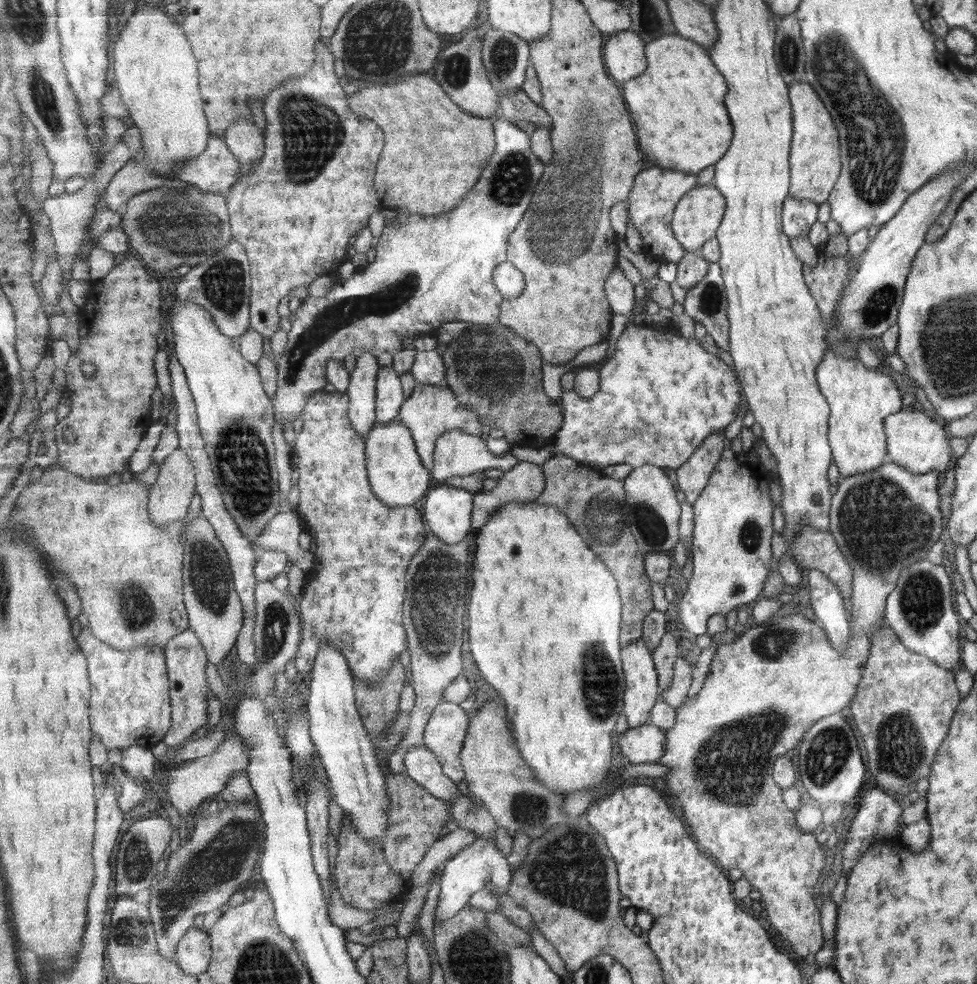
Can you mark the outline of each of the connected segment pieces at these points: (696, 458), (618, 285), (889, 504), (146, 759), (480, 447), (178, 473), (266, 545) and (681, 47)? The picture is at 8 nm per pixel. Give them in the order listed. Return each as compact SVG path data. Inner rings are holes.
M719 433L708 434L696 453L683 465L676 469L677 485L685 500L694 505L701 497L708 478L714 472L716 462L720 460L723 450L723 438Z
M618 265L609 275L605 290L614 314L622 314L627 321L639 315L641 307L635 302L635 285L625 278Z
M887 460L887 461L886 461L886 462L884 462L884 463L883 463L883 464L880 464L880 465L879 465L879 466L878 466L878 467L875 467L875 468L874 468L874 469L873 469L873 470L870 470L870 471L867 471L867 472L862 472L862 473L861 473L861 474L854 474L854 475L853 475L853 476L848 476L848 477L843 477L843 480L841 480L841 484L839 484L839 485L837 485L837 486L838 486L838 488L837 488L837 490L836 490L836 492L835 492L835 494L833 494L833 495L832 495L832 496L831 496L831 499L830 499L830 507L829 507L829 510L828 510L828 512L827 512L827 513L828 513L828 519L829 519L829 524L828 524L828 531L829 531L829 532L830 532L830 533L831 533L831 536L832 536L832 537L833 537L833 538L834 538L834 539L835 539L835 542L836 542L836 543L837 543L837 548L839 548L839 550L840 550L840 551L841 551L841 554L843 554L843 558L845 558L845 560L846 560L846 561L847 561L847 564L848 564L848 565L849 565L849 568L850 568L850 570L851 570L851 572L852 572L852 581L851 581L851 596L850 596L850 612L849 612L849 614L850 614L850 618L849 618L849 638L848 638L848 645L847 645L847 646L846 646L846 648L844 648L844 650L833 650L833 648L831 648L831 645L830 645L830 644L829 644L829 641L828 641L828 640L827 640L827 637L826 637L826 636L825 636L825 633L823 633L823 632L822 632L822 631L821 631L821 626L819 626L819 625L818 625L818 624L817 624L817 622L816 622L816 621L814 621L814 620L813 620L813 619L812 619L812 617L810 617L810 618L809 618L809 619L807 619L807 617L805 617L805 616L803 616L803 614L799 614L799 613L797 613L797 612L795 612L795 613L793 613L793 614L791 614L791 615L787 615L787 616L781 616L781 617L778 617L778 616L775 616L775 617L774 617L774 618L773 618L773 619L772 619L772 620L770 620L770 621L769 621L769 622L767 622L767 623L765 623L765 624L764 624L764 625L757 625L757 626L753 626L753 627L751 627L751 628L749 628L749 629L747 629L747 630L743 630L743 631L742 631L742 632L741 632L741 633L740 633L740 634L739 634L739 635L737 635L737 636L736 636L736 637L735 637L735 639L734 639L734 641L733 641L733 642L731 642L731 643L721 643L721 644L720 644L720 645L719 645L719 646L718 646L718 647L717 647L717 650L716 650L716 651L715 651L715 652L714 652L714 656L712 656L712 657L711 657L711 660L710 660L710 665L709 665L709 666L708 666L708 671L707 671L707 672L706 672L706 675L705 675L705 678L704 678L704 681L703 681L703 684L702 684L702 685L701 685L701 690L700 690L700 691L699 691L699 694L697 694L697 698L696 698L696 699L695 699L695 700L692 700L692 701L690 701L690 700L689 700L689 699L687 699L687 700L686 700L686 701L685 701L685 702L684 702L684 703L683 703L683 704L682 704L682 705L681 705L681 706L680 706L680 707L678 707L678 708L677 708L677 722L676 722L676 725L675 725L675 726L673 726L673 728L672 728L672 729L669 729L669 730L668 730L668 731L666 731L666 734L667 734L667 737L668 737L668 741L667 741L667 742L666 742L666 751L665 751L665 754L664 754L664 756L663 756L663 758L661 758L661 760L659 760L659 763L660 763L660 764L664 764L664 765L665 765L665 766L668 766L668 768L670 768L670 769L669 769L669 770L668 770L668 774L667 774L667 776L665 776L665 779L666 779L666 784L667 784L667 785L668 785L668 786L670 786L670 788L671 788L671 792L673 792L673 793L674 793L674 795L675 795L675 796L677 796L677 797L678 797L678 798L679 798L679 800L680 800L680 802L681 802L681 804L682 804L682 810L683 810L683 812L684 812L684 816L685 816L685 818L686 818L686 821L687 821L687 822L689 822L689 826L690 826L690 830L693 830L693 835L694 835L694 836L695 836L695 837L696 837L696 838L697 838L697 841L698 841L698 842L699 842L699 843L700 843L700 844L701 844L701 848L702 848L702 849L704 849L704 850L705 850L705 851L706 851L706 852L707 852L707 853L709 853L709 854L710 854L710 856L711 856L711 857L713 857L713 858L715 858L715 859L716 859L716 860L717 860L717 863L719 863L719 864L720 864L720 866L721 866L721 869L722 869L722 870L725 870L725 871L726 871L726 872L727 872L727 871L729 871L729 870L731 870L731 869L739 869L739 871L741 871L741 874L742 874L742 877L743 877L743 878L744 878L744 879L745 879L745 880L746 880L746 881L747 881L747 882L748 882L748 883L749 883L749 884L750 884L750 888L751 888L751 889L752 889L752 890L753 890L753 891L757 891L757 892L759 892L759 894L760 894L760 895L762 895L762 896L761 896L761 899L760 899L760 902L759 902L759 905L758 905L758 906L757 906L757 908L762 908L762 909L763 909L763 912L762 912L762 913L763 913L763 915L764 915L764 917L765 917L765 920L767 920L767 922L769 922L769 924L771 924L771 926L773 926L773 930L777 930L777 934L779 934L779 936L781 936L781 938L783 938L783 940L787 940L787 942L790 942L790 946L789 946L789 948L791 948L791 951L790 951L790 955L791 955L791 956L795 956L795 955L796 955L796 956L801 956L801 957L805 957L805 956L807 956L807 954L815 954L815 952L817 952L817 950L819 950L819 949L820 949L820 948L821 948L821 947L822 947L822 943L823 943L823 939L822 939L822 937L821 937L821 929L820 929L820 927L819 927L819 911L817 911L817 908L815 908L815 902L813 902L813 889L814 889L814 886L816 886L816 885L815 885L815 884L816 884L816 882L817 882L817 879L818 879L818 878L819 878L819 875L820 875L820 874L821 874L821 871L822 871L822 870L823 870L823 867L825 867L825 862L824 862L824 857L823 857L823 853L824 853L824 852L823 852L823 851L822 851L822 850L823 850L823 848L821 848L821 846L820 846L820 845L819 845L819 844L817 844L817 842L816 842L816 836L815 836L815 832L812 832L812 833L803 833L803 832L802 832L802 831L799 831L799 830L798 830L798 829L797 829L797 825L796 825L796 822L795 822L795 819L794 819L794 811L790 811L790 810L789 810L789 809L788 809L788 808L787 808L787 807L786 807L786 806L785 806L785 805L784 805L784 804L783 804L783 801L782 801L782 796L781 796L781 791L782 791L782 790L781 790L781 789L780 789L780 788L779 788L779 787L778 787L778 786L777 786L777 785L776 785L776 782L775 782L775 781L774 781L774 780L773 780L773 779L772 779L772 770L771 770L771 769L770 769L770 768L769 768L769 767L768 767L768 764L767 764L767 770L765 770L765 754L767 754L767 758L769 758L769 760L771 760L771 762L772 762L772 761L774 761L774 760L775 760L775 759L776 759L776 758L777 758L777 757L779 757L779 756L783 756L783 754L785 754L785 752L787 752L787 750L789 750L789 748L793 748L793 746L795 746L795 744L797 744L797 742L799 742L799 740L801 740L801 739L802 739L802 736L803 736L803 733L804 733L804 732L805 732L805 731L806 731L806 730L807 730L807 729L808 729L808 728L809 728L809 727L810 727L810 726L811 726L811 725L812 725L812 724L813 724L813 723L814 723L814 722L817 722L817 720L819 720L819 719L820 719L820 718L823 718L823 717L826 717L826 716L829 716L829 715L831 715L831 714L835 714L835 713L839 713L839 712L840 712L840 710L841 710L841 709L842 709L842 708L845 708L845 706L848 706L848 703L849 703L849 702L850 702L850 700L851 700L851 697L852 697L852 696L853 696L853 694L855 694L855 691L856 691L856 684L857 684L857 683L858 683L858 682L859 682L859 681L860 681L860 676L861 676L861 673L860 673L860 670L861 670L861 669L862 669L862 664L863 664L863 663L864 663L864 662L865 662L865 659L866 659L866 654L867 654L867 653L868 653L868 650L869 650L869 645L870 645L870 644L869 644L869 639L868 639L868 638L869 638L869 637L870 637L870 635L871 635L871 634L873 634L873 632L875 632L875 630L877 630L877 628L879 628L879 624L883 624L883 623L884 623L884 622L883 622L883 620L884 620L884 618L883 618L883 615L884 615L884 606L885 606L885 601L886 601L886 598L887 598L887 595L888 595L888 594L889 594L889 593L890 593L890 592L891 592L891 591L892 591L892 590L893 590L893 587L894 587L894 586L895 586L895 583L896 583L896 580L897 580L897 577L898 577L898 576L899 576L899 573L900 573L900 570L901 570L901 569L902 569L902 568L905 568L905 567L908 567L908 566L909 566L909 565L910 565L910 564L913 564L913 562L917 562L917 561L918 561L918 560L923 560L923 559L925 559L925 558L926 558L926 552L927 552L927 550L929 550L929 548L931 548L931 545L932 545L932 544L933 544L933 542L935 542L935 541L937 541L937 540L939 540L939 539L938 539L938 538L939 538L939 533L940 533L940 532L941 532L941 530L943 530L943 528L942 528L942 527L941 527L941 515L940 515L940 514L939 514L939 507L938 507L938 500L937 500L937 499L938 499L938 495L937 495L937 492L936 492L936 491L937 491L937 484L938 484L938 480L937 480L937 478L938 478L938 474L937 474L937 473L936 473L936 472L935 472L935 471L929 471L929 472L926 472L926 473L923 473L923 474L913 474L913 473L910 473L910 472L909 472L909 471L908 471L908 470L905 470L905 469L904 469L904 468L903 468L903 467L901 467L901 466L897 466L897 465L896 465L896 464L893 464L893 463L891 463L891 462L889 462L889 460ZM757 732L769 732L769 734L765 734L765 744L767 744L767 752L765 752L765 754L763 754L763 734L757 734Z
M145 745L126 748L122 753L121 767L129 776L141 776L141 781L150 782L157 776L157 759Z
M454 429L437 439L434 467L431 471L433 478L442 484L448 478L469 476L479 471L487 470L487 468L496 468L507 472L507 470L511 470L518 462L518 458L510 452L497 456L490 450L487 450L487 444L483 438Z
M178 448L166 458L166 461L159 468L158 477L151 489L148 510L153 522L156 522L157 526L164 526L164 524L172 524L176 520L184 521L185 516L189 514L191 498L193 498L195 491L196 494L198 493L197 483L194 464L187 452Z
M283 510L276 514L267 528L254 540L254 546L259 554L265 550L278 550L288 554L288 560L301 568L304 572L314 566L314 554L302 550L299 546L301 536L301 522L297 510Z
M667 34L646 44L645 50L647 56L649 56L649 70L645 74L641 74L641 78L632 78L622 84L625 89L625 102L629 102L629 110L631 110L633 118L635 118L635 122L637 122L637 130L639 130L637 134L641 138L641 152L653 154L657 158L657 167L661 167L662 169L668 168L669 170L677 170L695 175L701 174L703 168L710 164L715 165L720 160L729 147L730 138L732 137L732 124L730 123L727 111L723 108L723 94L725 94L725 90L728 90L725 82L723 82L723 78L721 78L723 75L715 70L716 65L712 62L710 56L705 54L705 48L702 44L690 38L685 38L683 35Z

